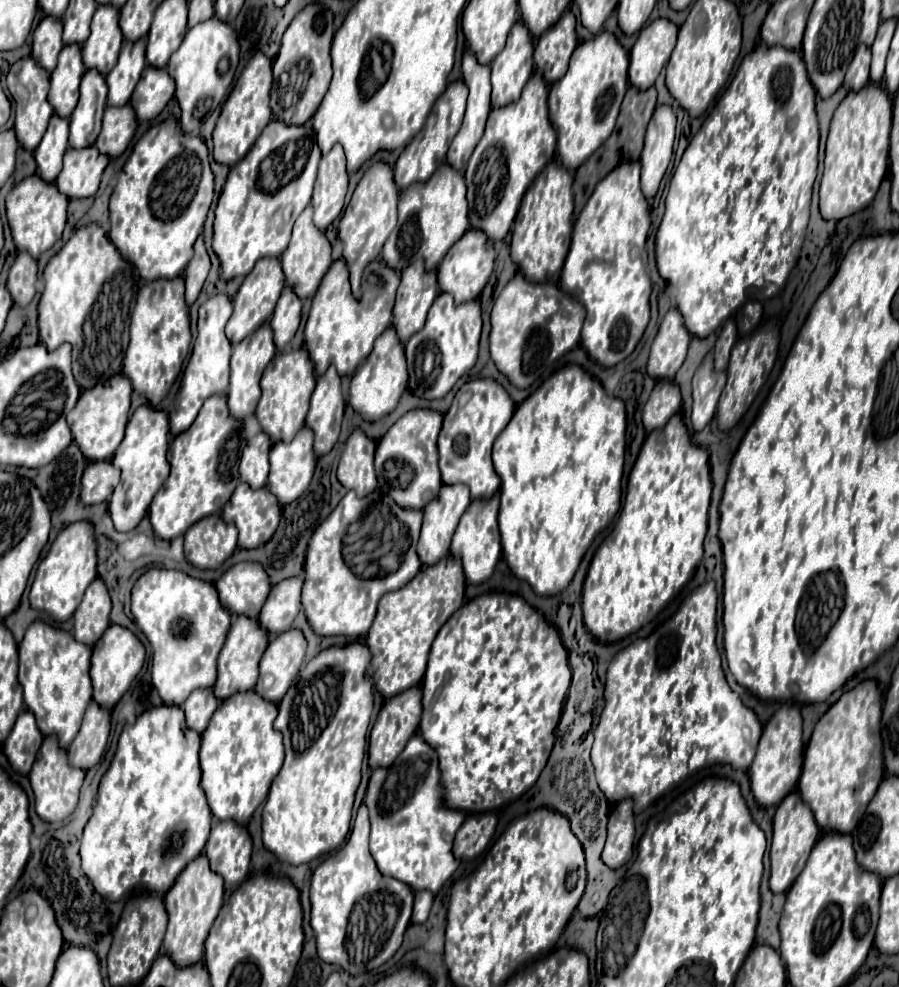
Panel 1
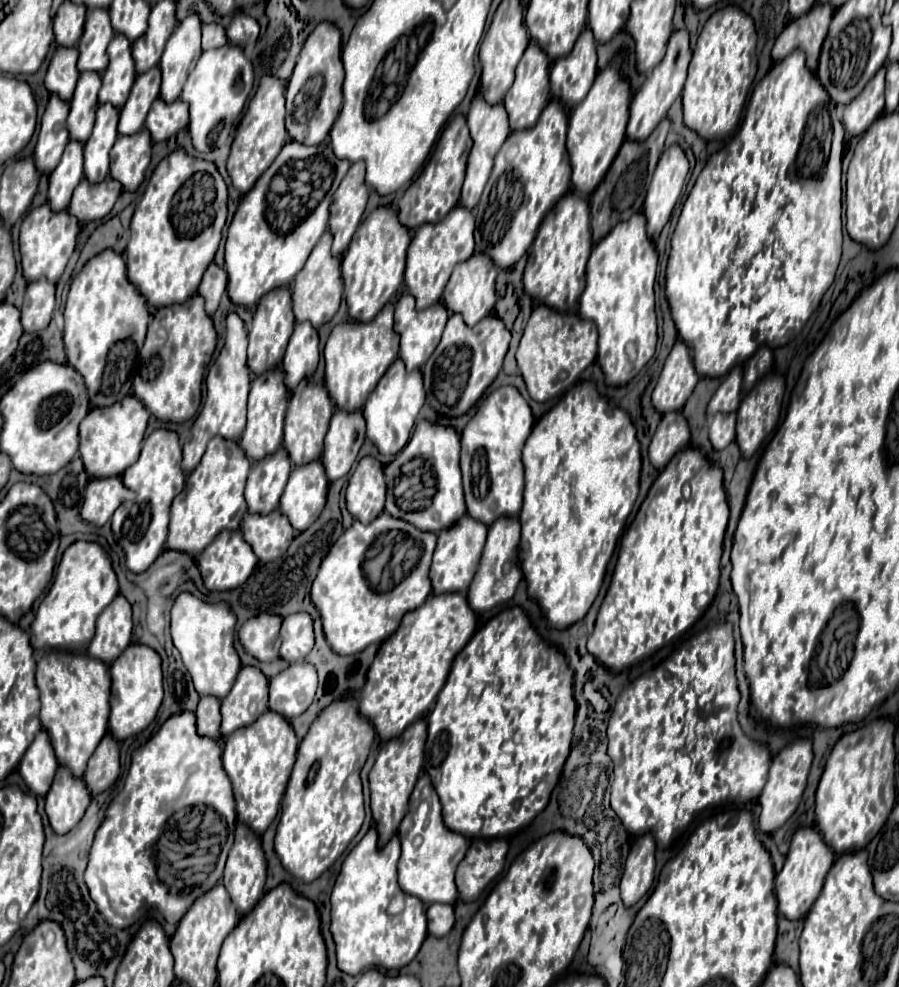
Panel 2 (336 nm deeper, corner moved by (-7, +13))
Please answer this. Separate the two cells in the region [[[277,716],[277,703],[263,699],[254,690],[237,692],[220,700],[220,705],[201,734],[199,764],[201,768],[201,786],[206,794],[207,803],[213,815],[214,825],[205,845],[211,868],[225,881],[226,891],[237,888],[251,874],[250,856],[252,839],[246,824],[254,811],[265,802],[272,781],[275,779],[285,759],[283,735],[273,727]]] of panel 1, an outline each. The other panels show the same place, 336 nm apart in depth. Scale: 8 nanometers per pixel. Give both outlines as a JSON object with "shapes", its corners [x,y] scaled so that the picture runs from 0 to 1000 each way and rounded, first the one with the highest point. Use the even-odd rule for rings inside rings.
{"shapes":[[[[283,699],[264,701],[245,709],[245,714],[224,744],[221,760],[224,796],[238,832],[258,831],[274,837],[283,822],[295,813],[303,791],[311,782],[317,769],[315,745],[304,737],[307,725],[308,712],[293,708]]],[[[240,832],[234,841],[228,856],[228,865],[231,867],[235,879],[250,893],[251,903],[264,900],[279,886],[278,867],[280,864],[280,850],[274,837],[266,836],[263,832]]]]}

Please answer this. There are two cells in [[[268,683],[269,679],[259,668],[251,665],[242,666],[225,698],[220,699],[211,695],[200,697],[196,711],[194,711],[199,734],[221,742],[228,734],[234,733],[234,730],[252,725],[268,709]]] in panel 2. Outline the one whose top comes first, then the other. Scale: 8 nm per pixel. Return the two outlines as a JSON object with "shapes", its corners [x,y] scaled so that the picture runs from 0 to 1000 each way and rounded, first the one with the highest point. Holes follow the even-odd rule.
{"shapes":[[[[269,675],[264,682],[261,692],[246,708],[247,747],[260,743],[270,736],[280,735],[298,718],[299,688],[288,677]]],[[[228,704],[222,706],[218,716],[218,736],[221,744],[226,747],[237,748],[242,752],[248,750],[246,744],[246,708],[240,705]]]]}

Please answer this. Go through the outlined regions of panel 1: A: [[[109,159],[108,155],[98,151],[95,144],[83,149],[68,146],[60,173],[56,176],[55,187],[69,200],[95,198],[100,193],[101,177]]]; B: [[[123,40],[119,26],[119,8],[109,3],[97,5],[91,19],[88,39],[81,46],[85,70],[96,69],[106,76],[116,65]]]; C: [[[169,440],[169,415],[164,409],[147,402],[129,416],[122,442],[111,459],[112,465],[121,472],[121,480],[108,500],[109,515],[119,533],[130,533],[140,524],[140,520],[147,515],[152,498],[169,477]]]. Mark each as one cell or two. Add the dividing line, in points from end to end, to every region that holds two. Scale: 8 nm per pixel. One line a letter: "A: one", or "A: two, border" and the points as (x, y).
A: one
B: one
C: one

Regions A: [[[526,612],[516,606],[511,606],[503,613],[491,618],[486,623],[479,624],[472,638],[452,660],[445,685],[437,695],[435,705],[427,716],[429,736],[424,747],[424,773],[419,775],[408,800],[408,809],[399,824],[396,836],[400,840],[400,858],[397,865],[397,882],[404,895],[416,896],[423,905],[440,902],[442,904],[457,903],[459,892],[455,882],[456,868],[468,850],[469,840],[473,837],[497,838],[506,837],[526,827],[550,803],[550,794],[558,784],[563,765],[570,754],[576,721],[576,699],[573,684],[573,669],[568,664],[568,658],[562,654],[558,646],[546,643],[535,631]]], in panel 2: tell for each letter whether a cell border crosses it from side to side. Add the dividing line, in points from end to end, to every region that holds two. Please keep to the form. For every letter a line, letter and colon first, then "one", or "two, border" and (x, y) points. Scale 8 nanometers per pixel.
A: two, border (425, 772), (439, 800), (443, 823), (454, 832), (460, 832), (468, 840)

